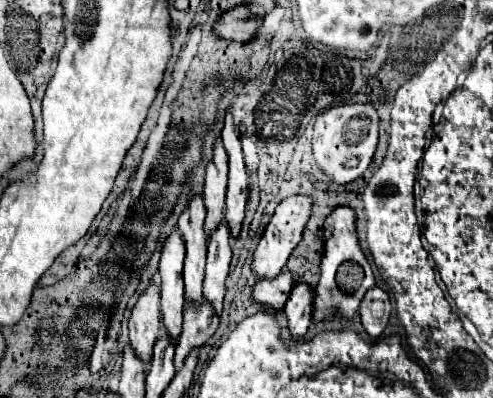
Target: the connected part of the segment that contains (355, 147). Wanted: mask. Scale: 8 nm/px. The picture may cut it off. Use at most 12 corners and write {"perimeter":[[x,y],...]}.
{"perimeter":[[371,104],[317,116],[313,158],[337,186],[371,164],[379,116]]}

